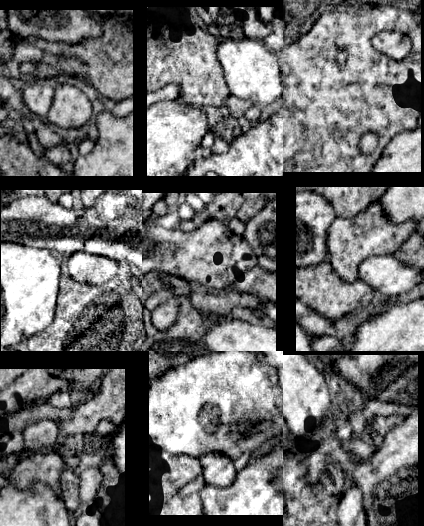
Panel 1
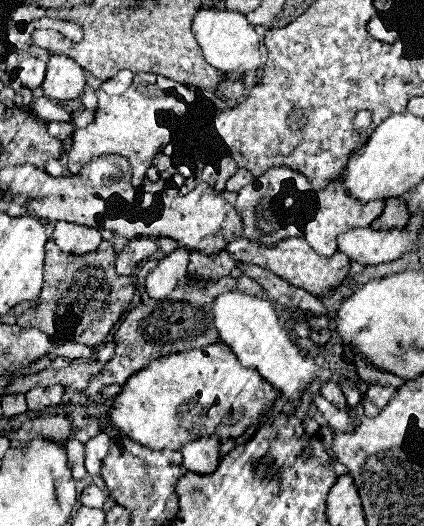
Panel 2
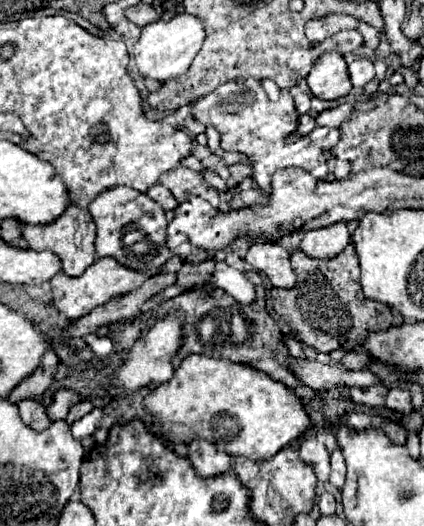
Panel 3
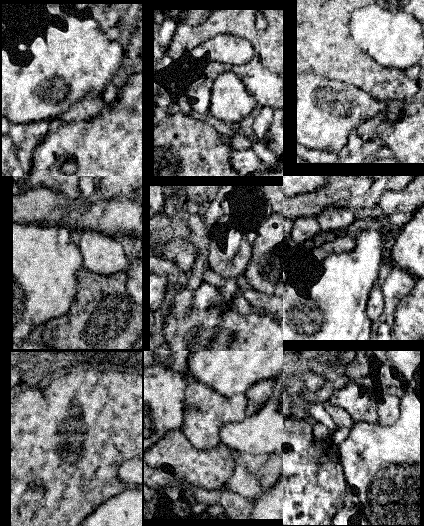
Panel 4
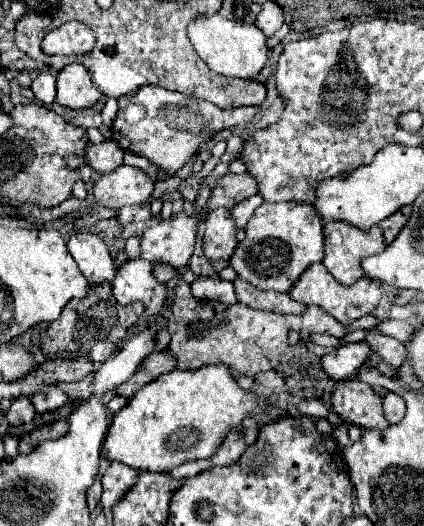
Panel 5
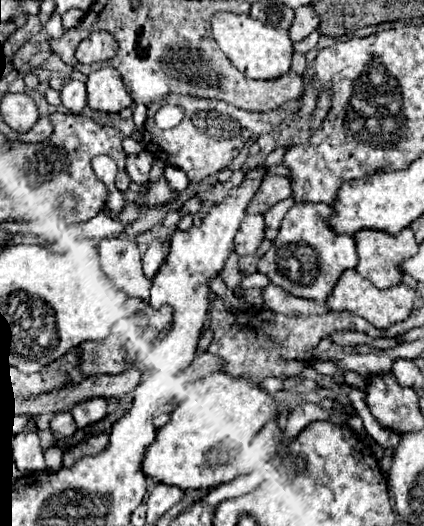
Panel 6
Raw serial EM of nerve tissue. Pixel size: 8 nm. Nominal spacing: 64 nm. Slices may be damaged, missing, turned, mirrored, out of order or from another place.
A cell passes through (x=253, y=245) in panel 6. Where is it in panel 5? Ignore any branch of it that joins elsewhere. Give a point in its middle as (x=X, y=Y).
(x=220, y=243)

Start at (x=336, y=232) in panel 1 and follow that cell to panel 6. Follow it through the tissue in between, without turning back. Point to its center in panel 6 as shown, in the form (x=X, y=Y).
(x=381, y=254)

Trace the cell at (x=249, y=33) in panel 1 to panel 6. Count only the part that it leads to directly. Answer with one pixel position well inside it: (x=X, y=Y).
(x=306, y=19)

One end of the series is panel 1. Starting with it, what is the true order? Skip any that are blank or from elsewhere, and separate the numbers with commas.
1, 2, 3, 4, 5, 6

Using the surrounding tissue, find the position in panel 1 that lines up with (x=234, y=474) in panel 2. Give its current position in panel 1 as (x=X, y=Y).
(x=253, y=480)

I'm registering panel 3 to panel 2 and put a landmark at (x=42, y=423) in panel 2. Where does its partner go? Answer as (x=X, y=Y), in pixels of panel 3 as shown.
(x=371, y=424)

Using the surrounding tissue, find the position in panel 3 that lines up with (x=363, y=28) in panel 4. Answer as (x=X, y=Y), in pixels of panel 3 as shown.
(x=196, y=33)

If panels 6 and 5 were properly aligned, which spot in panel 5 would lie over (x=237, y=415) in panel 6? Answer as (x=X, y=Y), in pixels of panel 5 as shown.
(x=204, y=409)

